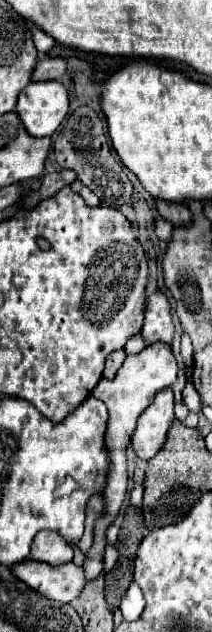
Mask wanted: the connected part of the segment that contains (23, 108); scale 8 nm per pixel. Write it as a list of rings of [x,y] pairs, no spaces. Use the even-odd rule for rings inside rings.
[[[31,82],[23,88],[17,102],[17,116],[25,130],[35,138],[51,136],[67,116],[69,96],[61,82]]]

